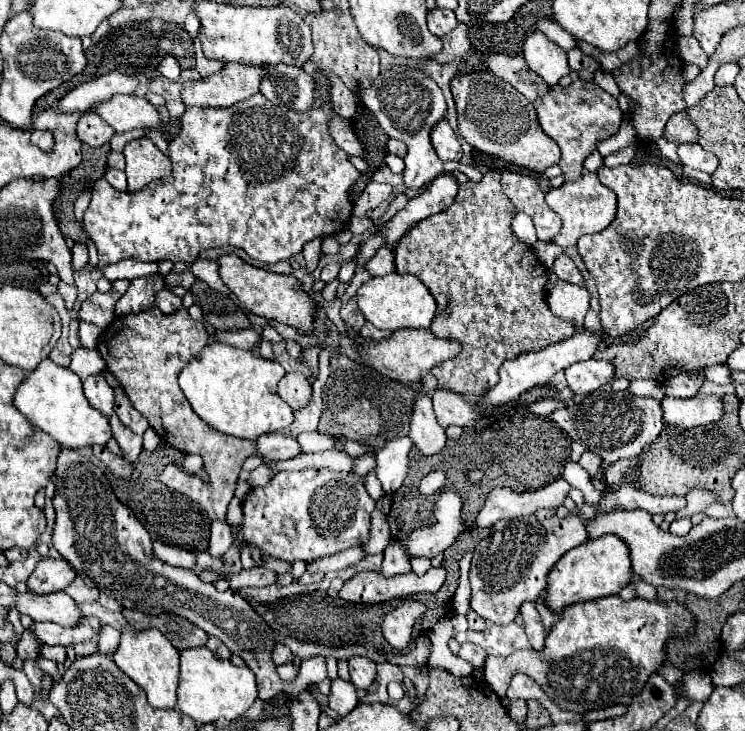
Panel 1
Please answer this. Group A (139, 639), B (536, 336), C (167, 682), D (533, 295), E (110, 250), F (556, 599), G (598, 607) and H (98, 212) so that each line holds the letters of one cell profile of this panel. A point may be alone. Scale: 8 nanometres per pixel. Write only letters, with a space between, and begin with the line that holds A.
A C
B D
E H
F
G

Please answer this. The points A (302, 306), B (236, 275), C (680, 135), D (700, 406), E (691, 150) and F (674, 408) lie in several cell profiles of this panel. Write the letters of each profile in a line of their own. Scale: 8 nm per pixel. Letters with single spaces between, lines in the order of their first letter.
A B
C
D F
E

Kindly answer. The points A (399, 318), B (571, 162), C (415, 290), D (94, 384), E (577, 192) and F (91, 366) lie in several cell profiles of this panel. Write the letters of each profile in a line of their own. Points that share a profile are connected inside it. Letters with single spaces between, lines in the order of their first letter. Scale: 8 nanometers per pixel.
A C
B
D
E
F

